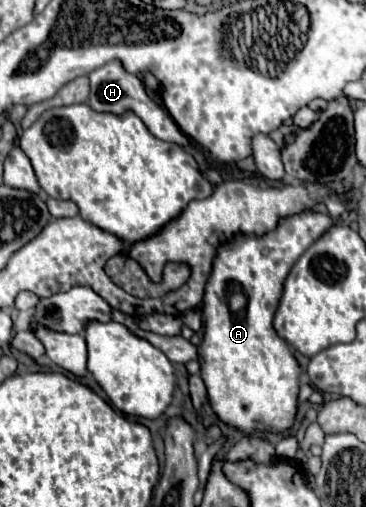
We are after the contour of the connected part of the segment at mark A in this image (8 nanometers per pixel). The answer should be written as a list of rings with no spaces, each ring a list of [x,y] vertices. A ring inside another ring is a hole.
[[[305,211],[301,215],[285,217],[277,225],[275,231],[263,237],[245,237],[239,235],[231,243],[223,245],[217,251],[213,261],[213,273],[205,287],[203,301],[203,319],[205,333],[203,341],[197,345],[201,379],[207,385],[207,395],[217,417],[237,427],[239,431],[253,435],[257,431],[263,433],[285,433],[293,427],[297,415],[297,395],[299,395],[299,363],[293,357],[285,339],[281,339],[273,327],[273,315],[279,307],[279,299],[283,295],[283,283],[293,263],[303,255],[303,251],[315,243],[329,227],[333,219],[323,213]]]

